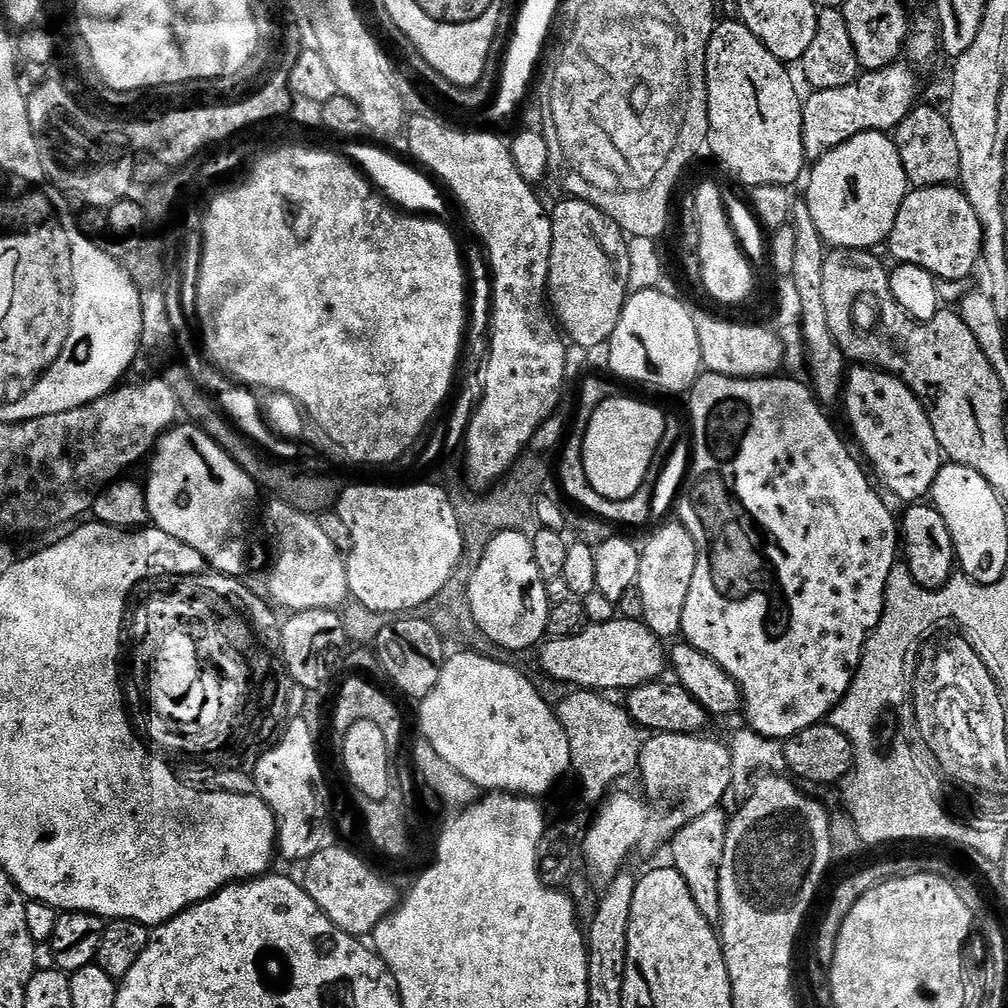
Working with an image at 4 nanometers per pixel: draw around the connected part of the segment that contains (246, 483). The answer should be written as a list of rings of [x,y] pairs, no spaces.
[[[195,426],[180,427],[160,437],[151,457],[152,473],[146,483],[151,523],[170,538],[198,550],[217,573],[243,577],[244,559],[248,556],[244,535],[257,485],[204,431]]]

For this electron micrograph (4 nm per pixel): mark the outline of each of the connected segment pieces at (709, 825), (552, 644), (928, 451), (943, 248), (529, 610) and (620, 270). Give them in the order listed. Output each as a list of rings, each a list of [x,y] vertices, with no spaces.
[[[715,808],[700,815],[679,829],[671,839],[673,865],[679,870],[690,887],[691,897],[702,916],[712,925],[721,918],[720,870],[725,856],[725,838],[728,833],[729,815],[721,808]]]
[[[617,618],[605,624],[589,623],[582,633],[574,637],[548,638],[539,645],[540,668],[552,680],[560,684],[573,684],[576,690],[607,693],[607,688],[631,690],[652,681],[659,681],[666,672],[666,648],[659,636],[648,629],[643,620]]]
[[[856,366],[847,373],[846,376],[846,400],[848,396],[848,420],[852,423],[852,432],[854,435],[860,439],[860,448],[864,451],[863,459],[867,461],[869,460],[872,463],[871,471],[874,473],[876,471],[875,479],[885,484],[886,487],[889,488],[890,491],[893,492],[894,495],[897,496],[900,500],[908,500],[904,502],[920,502],[925,499],[931,493],[932,487],[934,486],[934,482],[938,478],[938,474],[940,473],[942,467],[942,453],[940,451],[940,447],[938,446],[938,438],[934,438],[934,426],[930,426],[930,418],[928,417],[928,411],[924,409],[923,404],[921,404],[919,398],[917,398],[913,392],[910,391],[908,385],[904,383],[903,379],[899,375],[885,372],[879,368],[874,368],[871,366]]]
[[[959,187],[917,188],[904,197],[886,248],[892,251],[893,261],[922,267],[937,280],[968,280],[982,260],[983,230]]]
[[[499,531],[471,578],[468,608],[471,623],[490,638],[492,644],[511,654],[535,649],[548,631],[548,590],[549,585],[534,558],[532,540],[520,533]]]
[[[564,198],[550,212],[552,256],[548,297],[555,317],[573,344],[586,350],[605,347],[621,318],[630,295],[630,254],[627,235],[592,203]]]

